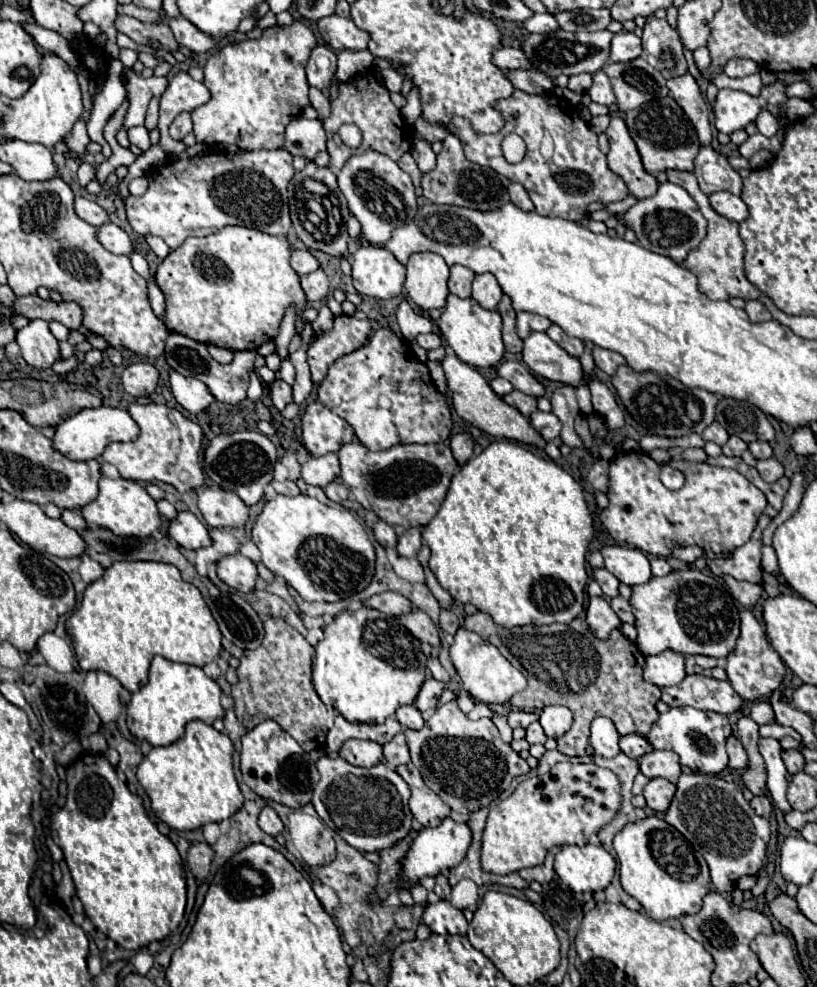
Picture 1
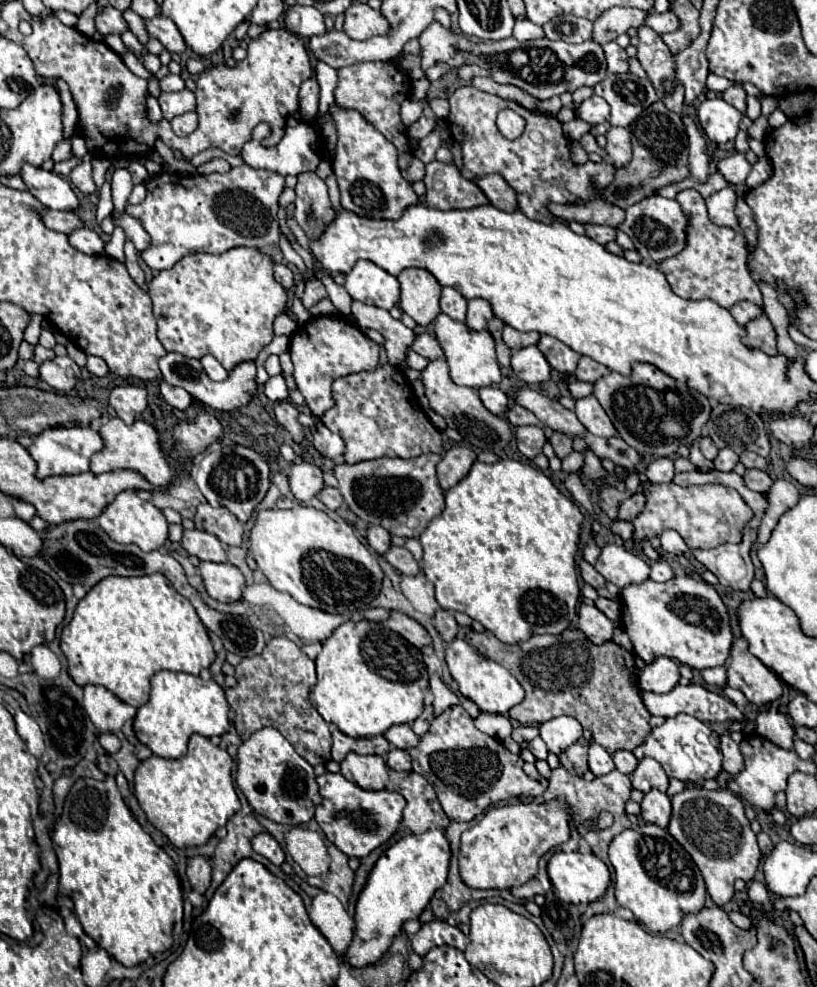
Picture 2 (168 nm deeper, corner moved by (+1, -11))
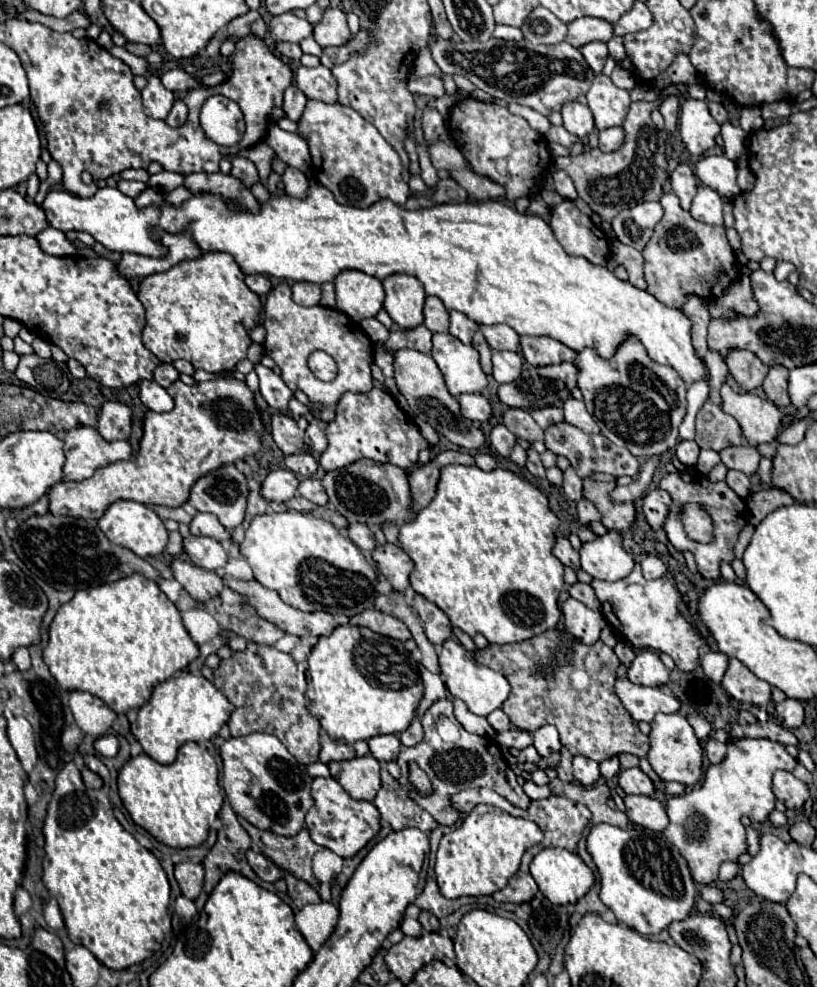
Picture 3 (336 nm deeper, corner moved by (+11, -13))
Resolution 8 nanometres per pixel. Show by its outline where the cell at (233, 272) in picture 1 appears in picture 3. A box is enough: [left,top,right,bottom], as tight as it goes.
[137,253,261,373]

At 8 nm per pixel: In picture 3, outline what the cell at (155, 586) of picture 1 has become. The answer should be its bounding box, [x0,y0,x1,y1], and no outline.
[43,573,199,713]

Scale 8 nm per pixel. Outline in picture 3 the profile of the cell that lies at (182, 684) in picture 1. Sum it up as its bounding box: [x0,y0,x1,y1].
[131,671,233,765]

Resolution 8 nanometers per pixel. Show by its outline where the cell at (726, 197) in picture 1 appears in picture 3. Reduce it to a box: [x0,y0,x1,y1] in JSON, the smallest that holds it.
[691,187,723,225]

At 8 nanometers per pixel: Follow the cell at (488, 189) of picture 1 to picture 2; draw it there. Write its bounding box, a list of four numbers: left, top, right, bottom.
[423,161,489,211]

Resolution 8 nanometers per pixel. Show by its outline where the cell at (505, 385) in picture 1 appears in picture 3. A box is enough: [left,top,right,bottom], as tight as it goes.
[457,393,491,421]

